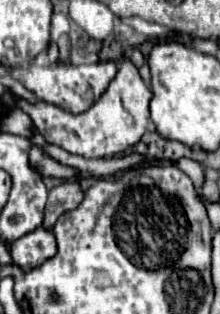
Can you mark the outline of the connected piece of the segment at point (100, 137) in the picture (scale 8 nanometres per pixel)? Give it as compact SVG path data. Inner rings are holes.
M124 58L108 90L88 110L80 114L68 112L56 104L48 104L42 100L38 100L36 104L30 104L26 100L16 100L16 106L32 118L34 126L42 134L50 134L50 136L44 136L46 142L56 144L68 150L70 154L78 154L84 158L106 158L106 156L124 152L126 148L134 146L142 138L150 118L150 112L148 112L150 98L152 98L152 92L142 82L138 68L128 58Z

